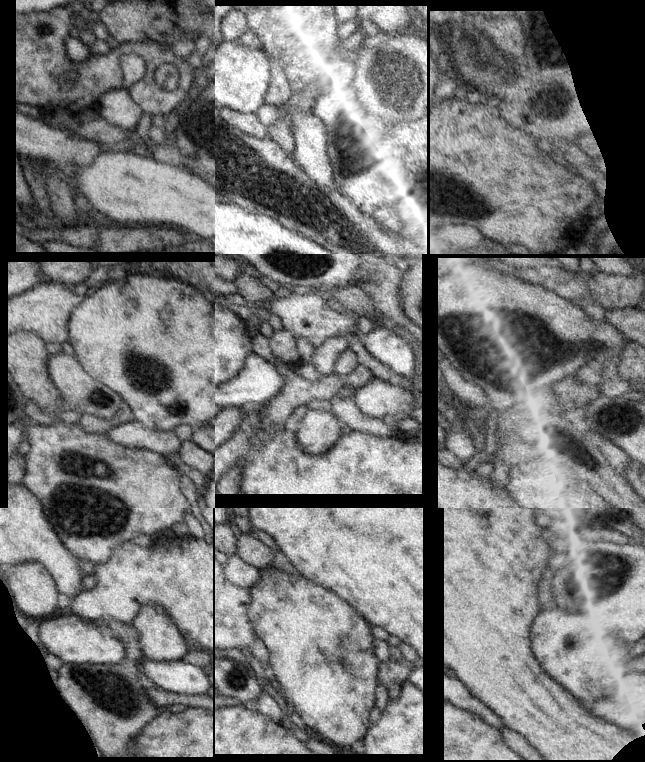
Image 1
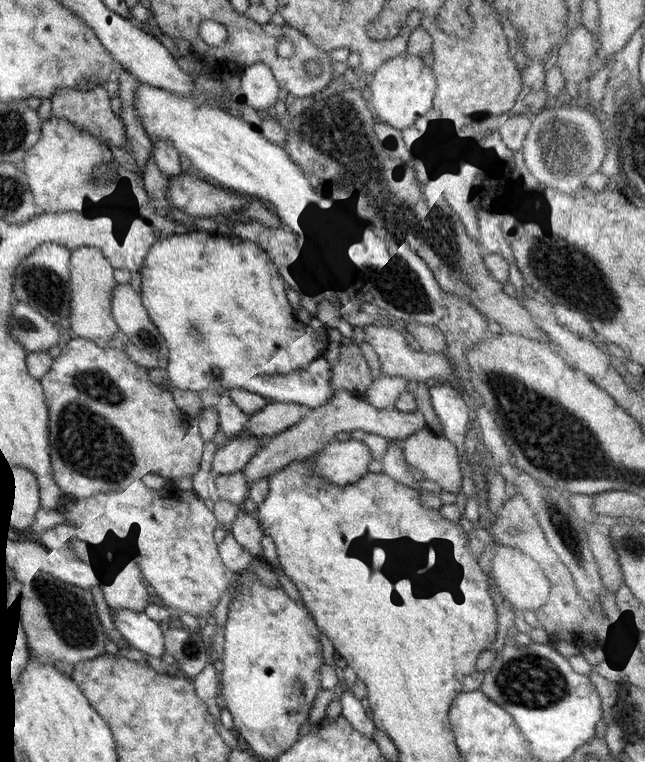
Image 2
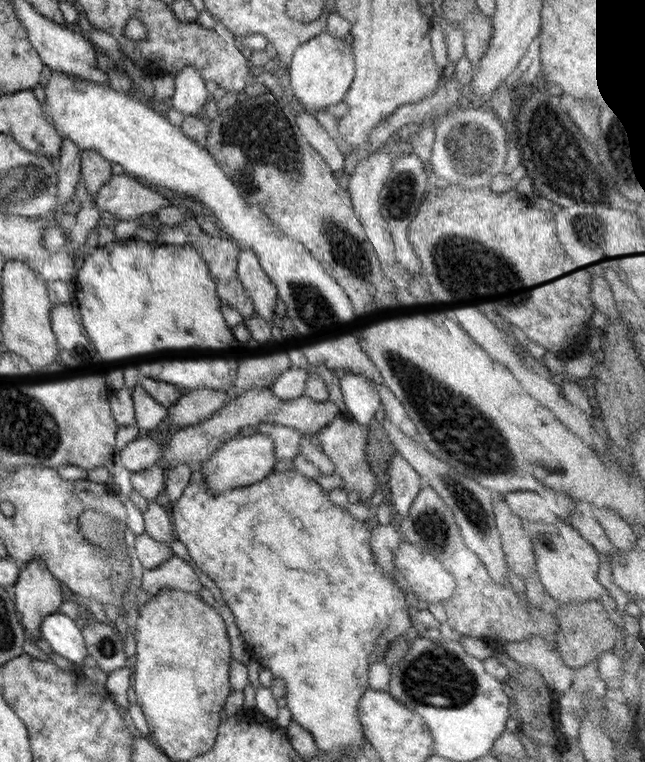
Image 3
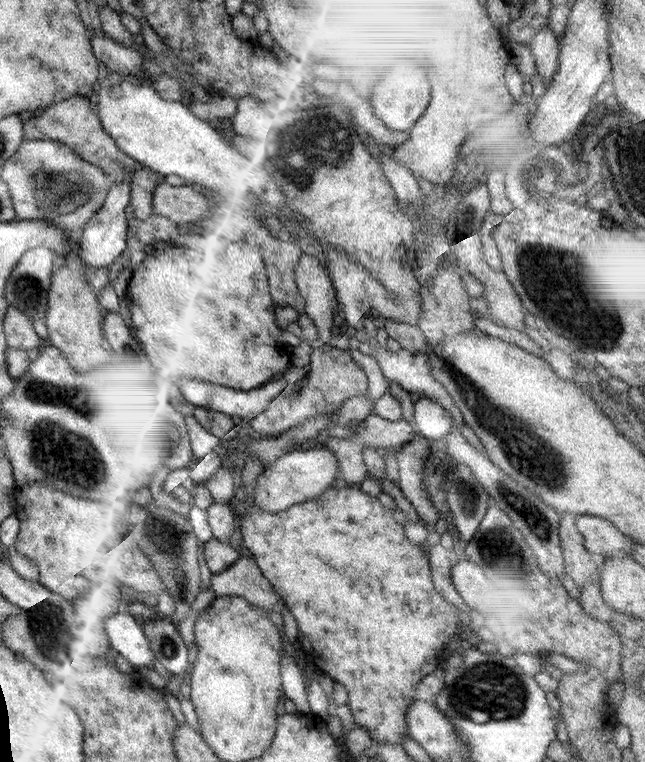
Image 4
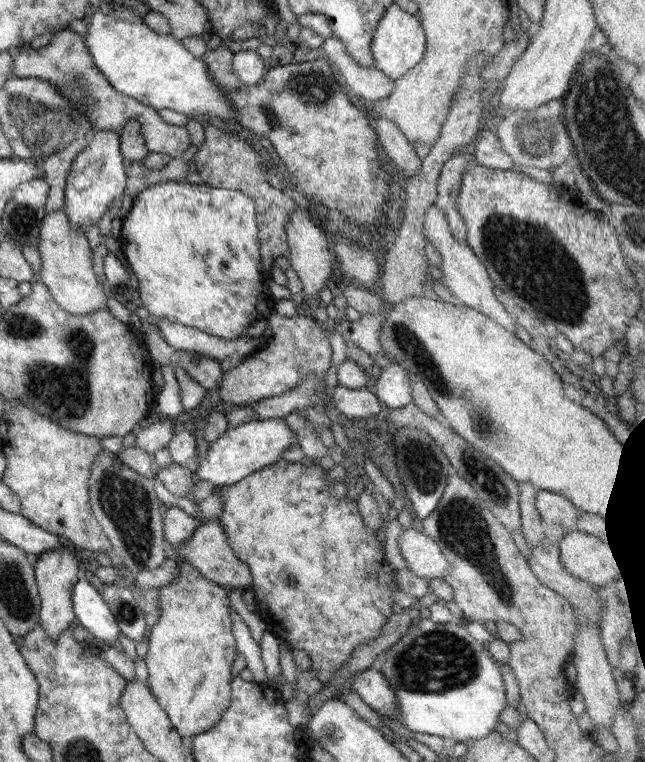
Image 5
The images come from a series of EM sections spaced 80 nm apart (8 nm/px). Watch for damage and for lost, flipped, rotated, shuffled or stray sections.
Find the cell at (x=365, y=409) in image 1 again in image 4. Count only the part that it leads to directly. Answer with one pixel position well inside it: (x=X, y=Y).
(x=411, y=458)

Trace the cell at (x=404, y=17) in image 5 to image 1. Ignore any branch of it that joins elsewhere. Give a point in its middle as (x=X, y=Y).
(x=236, y=77)

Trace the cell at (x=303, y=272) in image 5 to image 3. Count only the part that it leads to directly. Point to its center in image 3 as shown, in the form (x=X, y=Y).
(x=265, y=300)

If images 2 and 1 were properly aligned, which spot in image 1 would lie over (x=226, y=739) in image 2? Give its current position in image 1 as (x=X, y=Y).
(x=304, y=745)

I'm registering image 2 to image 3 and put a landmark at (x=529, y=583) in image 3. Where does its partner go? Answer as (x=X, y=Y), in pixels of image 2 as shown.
(x=614, y=583)

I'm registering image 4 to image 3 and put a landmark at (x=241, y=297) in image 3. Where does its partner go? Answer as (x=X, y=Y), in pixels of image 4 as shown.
(x=292, y=295)

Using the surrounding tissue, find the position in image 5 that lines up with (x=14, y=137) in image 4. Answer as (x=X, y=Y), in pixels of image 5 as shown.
(x=9, y=72)

